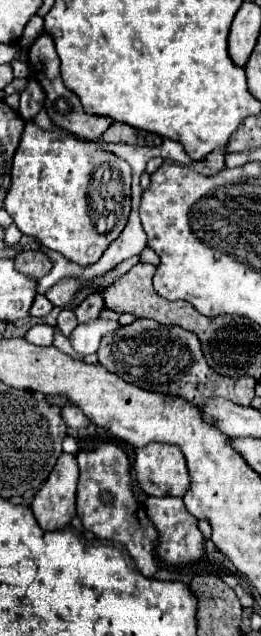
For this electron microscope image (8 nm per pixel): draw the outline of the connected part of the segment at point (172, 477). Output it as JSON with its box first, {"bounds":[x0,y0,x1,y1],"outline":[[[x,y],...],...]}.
{"bounds":[133,444,189,496],"outline":[[[147,444],[135,450],[133,470],[139,488],[147,496],[183,496],[189,488],[189,472],[179,448]]]}

